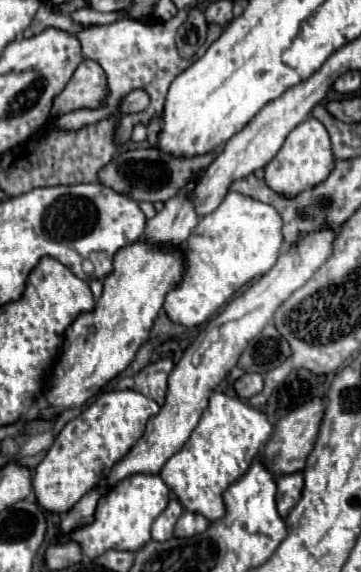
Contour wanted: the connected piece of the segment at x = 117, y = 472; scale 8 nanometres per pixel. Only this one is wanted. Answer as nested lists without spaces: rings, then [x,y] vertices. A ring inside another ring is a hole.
[[[326,229],[320,233],[312,233],[300,239],[298,245],[288,247],[280,253],[276,265],[264,275],[260,277],[256,283],[252,283],[246,293],[242,293],[240,297],[232,299],[224,311],[220,315],[216,315],[206,329],[198,335],[198,339],[184,351],[182,359],[178,361],[178,365],[172,369],[170,377],[168,377],[168,395],[166,395],[166,403],[160,407],[160,413],[154,415],[148,425],[144,435],[136,441],[136,445],[128,451],[128,455],[124,459],[120,459],[110,473],[98,483],[98,487],[112,487],[114,483],[122,481],[128,475],[136,475],[136,473],[146,473],[146,475],[158,475],[160,469],[164,467],[164,463],[178,453],[184,443],[188,441],[190,433],[194,431],[196,423],[200,421],[202,411],[208,407],[208,397],[212,393],[212,389],[226,379],[226,375],[230,373],[230,369],[234,369],[234,365],[238,363],[240,353],[244,351],[246,343],[258,335],[264,325],[272,319],[274,311],[298,289],[302,287],[310,275],[314,275],[314,271],[328,259],[328,255],[332,253],[332,241],[334,241],[336,233]],[[218,331],[218,339],[214,343],[210,343],[208,347],[204,347],[204,353],[200,355],[198,363],[194,363],[194,355],[198,353],[200,345],[206,341],[206,335]]]

